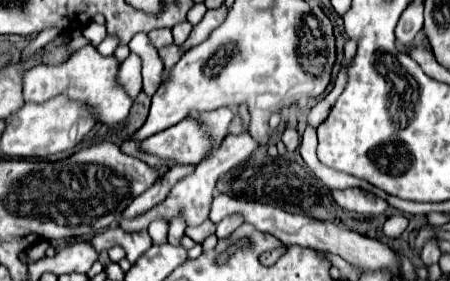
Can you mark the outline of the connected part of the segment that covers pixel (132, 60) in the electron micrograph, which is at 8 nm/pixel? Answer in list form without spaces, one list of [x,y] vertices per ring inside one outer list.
[[[131,53],[123,61],[121,71],[119,71],[119,83],[133,99],[139,95],[139,91],[141,91],[141,59],[139,59],[139,55]]]

